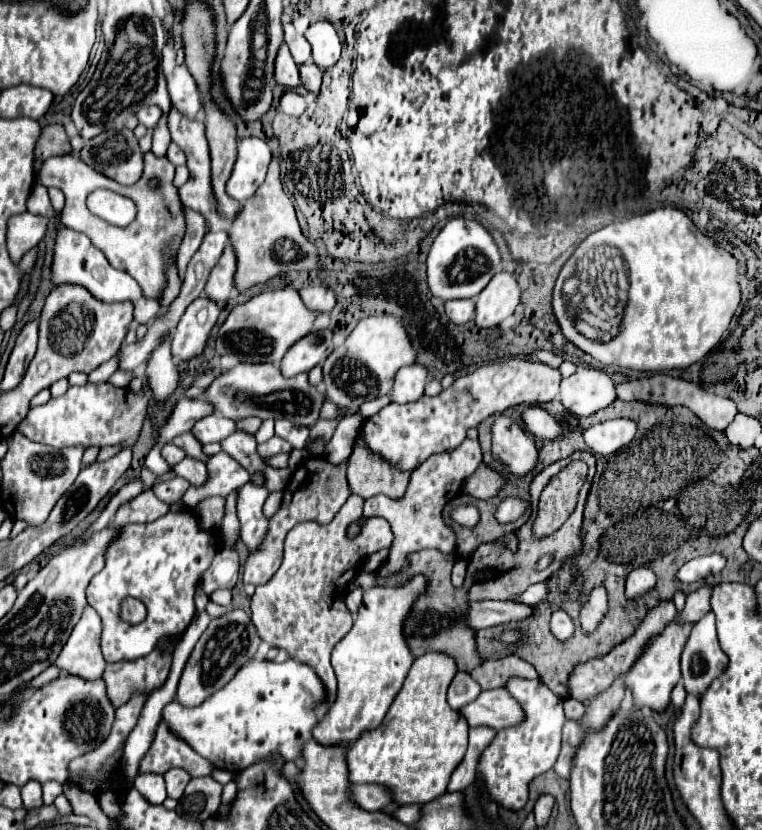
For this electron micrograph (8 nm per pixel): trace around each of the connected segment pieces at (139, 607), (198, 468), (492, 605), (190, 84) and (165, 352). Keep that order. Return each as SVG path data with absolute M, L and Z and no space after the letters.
M128 597L128 599L122 603L120 617L122 617L126 623L140 623L140 621L144 621L144 617L146 617L146 607L144 607L138 599Z
M186 457L180 463L170 467L172 473L176 473L178 477L188 479L192 485L202 485L202 481L206 481L206 463L202 463L200 459L194 457Z
M474 601L470 603L466 625L480 631L486 627L528 619L534 615L534 611L536 611L534 605L516 603L516 601Z
M186 65L176 67L174 73L168 77L168 95L178 113L188 119L196 119L198 111L202 109L202 103L196 89L196 81L186 69Z
M168 339L152 353L150 361L146 361L144 377L150 381L150 389L156 403L166 401L178 383L178 369L170 355L170 343Z

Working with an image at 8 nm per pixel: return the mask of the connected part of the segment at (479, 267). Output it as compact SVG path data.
M452 219L434 239L426 259L428 289L442 301L472 299L482 287L500 271L500 253L492 241L492 235L478 223L468 219Z

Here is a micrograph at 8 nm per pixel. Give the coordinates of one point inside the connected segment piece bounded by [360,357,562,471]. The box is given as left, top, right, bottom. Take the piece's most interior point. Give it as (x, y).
(404, 436)

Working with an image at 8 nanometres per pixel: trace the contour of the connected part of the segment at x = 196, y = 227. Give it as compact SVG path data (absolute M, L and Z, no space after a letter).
M186 209L186 213L188 213L188 231L186 231L186 237L182 239L178 259L176 259L180 281L184 279L184 271L186 271L186 265L190 261L192 253L196 253L196 249L200 247L204 235L206 235L206 221L200 215L196 215L192 209Z

